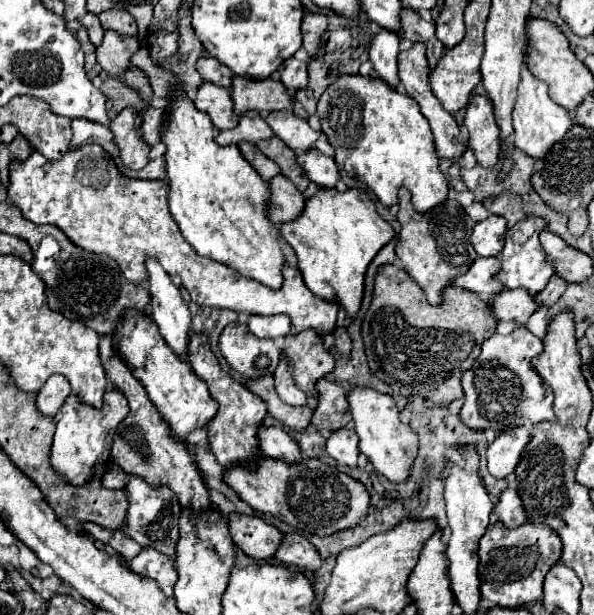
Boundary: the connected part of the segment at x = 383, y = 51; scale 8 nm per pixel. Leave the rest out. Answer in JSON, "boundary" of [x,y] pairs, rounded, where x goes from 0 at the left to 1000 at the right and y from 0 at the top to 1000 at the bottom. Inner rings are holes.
{"boundary":[[[641,49],[621,75],[621,98],[631,107],[631,117],[658,140],[672,140],[668,124],[668,88],[672,88],[672,59],[652,49]]]}

